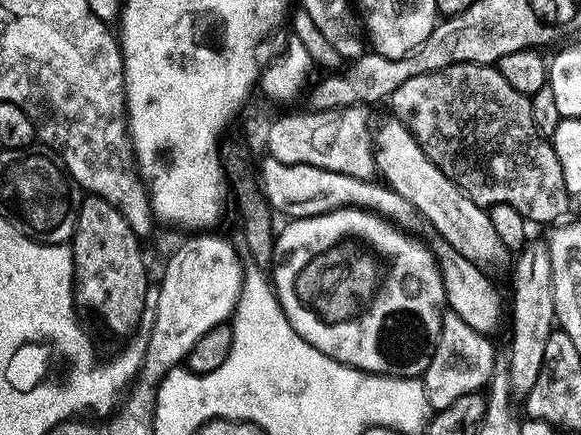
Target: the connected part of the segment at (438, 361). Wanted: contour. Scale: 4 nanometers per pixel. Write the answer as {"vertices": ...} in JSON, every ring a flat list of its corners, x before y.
{"vertices":[[451,312,445,313,440,325,440,339,436,345,436,351,426,368,426,372,422,376,422,381,426,388,426,400,432,405,433,411,450,408,450,404,454,404,462,396,475,394,487,387,488,378,498,361,496,350,492,347,492,340,491,337,479,334,477,330,470,328,470,324,466,324,466,320,462,320,462,316]]}

